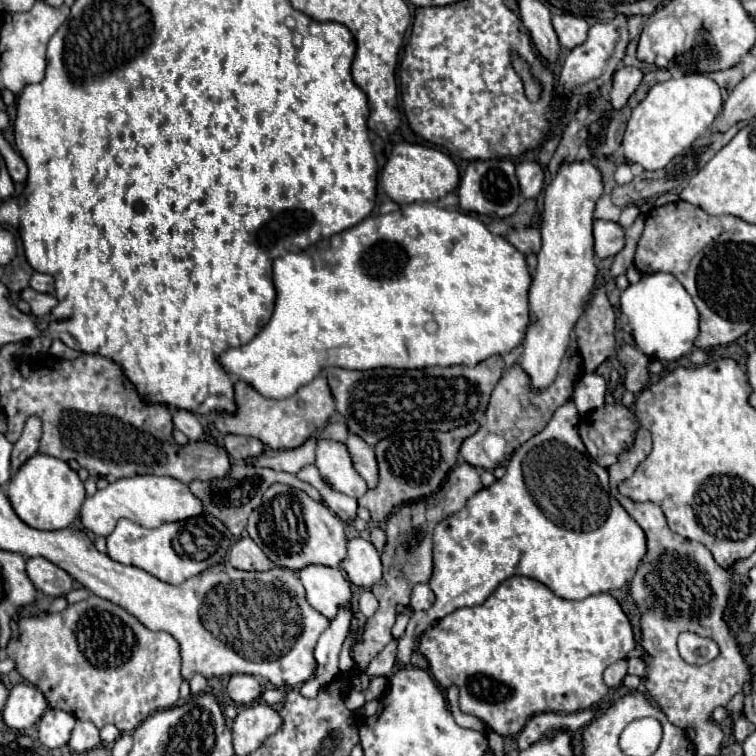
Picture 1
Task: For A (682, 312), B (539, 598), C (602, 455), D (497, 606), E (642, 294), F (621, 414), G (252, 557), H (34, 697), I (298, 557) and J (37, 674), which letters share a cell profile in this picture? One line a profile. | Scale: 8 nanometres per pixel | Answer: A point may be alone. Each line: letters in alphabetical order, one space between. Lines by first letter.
A E
B D
C F
G
H
I
J

